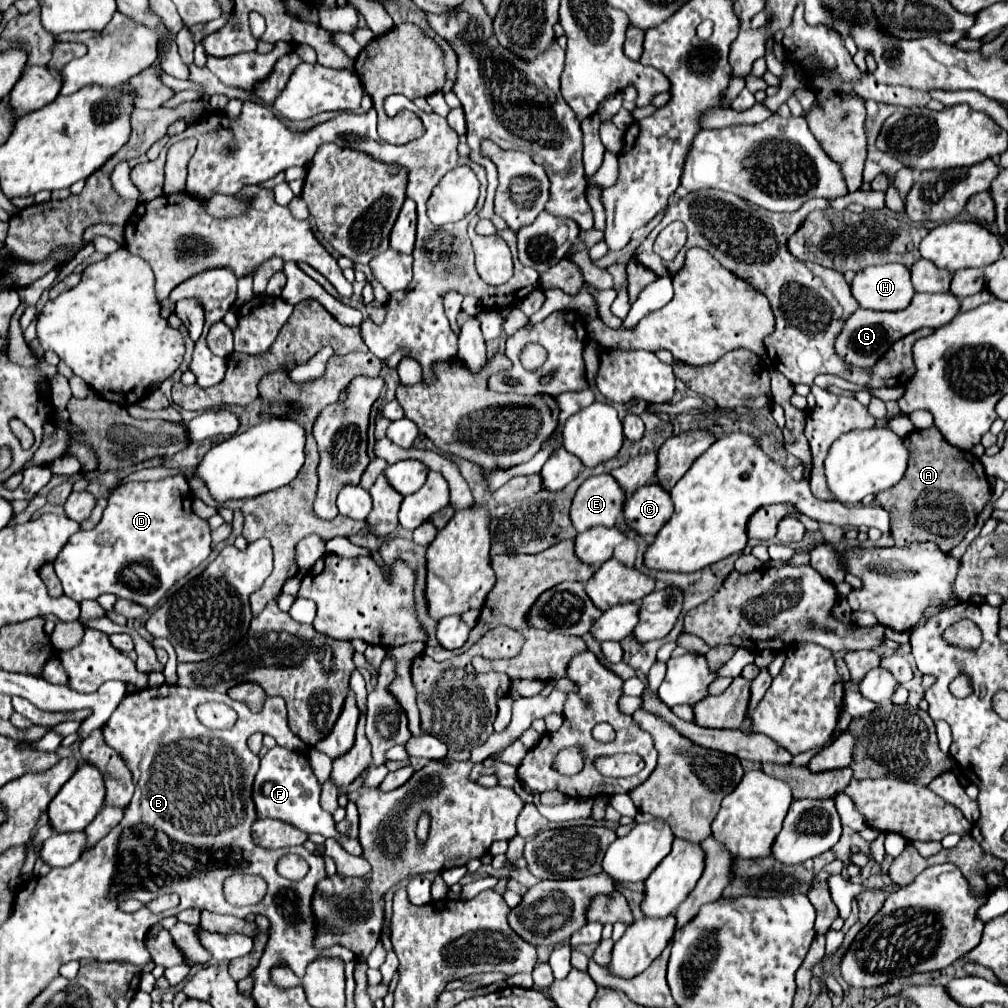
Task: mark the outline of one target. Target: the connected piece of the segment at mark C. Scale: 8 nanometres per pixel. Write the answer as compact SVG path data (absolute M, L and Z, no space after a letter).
M658 483L640 487L624 505L626 523L640 535L656 535L670 521L672 513L672 497Z

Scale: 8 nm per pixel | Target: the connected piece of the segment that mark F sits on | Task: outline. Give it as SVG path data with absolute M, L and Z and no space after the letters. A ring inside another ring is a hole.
M274 747L270 749L262 761L260 761L260 771L256 773L254 781L254 803L260 819L272 817L272 819L284 819L286 823L292 823L294 827L300 827L306 833L320 833L326 839L336 839L350 855L362 857L362 847L358 839L352 839L348 835L342 835L336 829L336 821L328 811L320 807L320 783L314 775L314 769L304 753L290 751L284 747Z

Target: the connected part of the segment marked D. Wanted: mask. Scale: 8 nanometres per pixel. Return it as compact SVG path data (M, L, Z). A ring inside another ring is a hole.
M182 475L162 481L124 483L114 489L108 497L108 507L104 509L100 523L90 531L80 529L74 533L54 563L54 571L64 587L64 595L80 603L84 599L98 599L102 593L114 593L116 597L136 601L148 609L156 607L178 579L188 575L210 555L210 525L208 521L202 521L198 515L194 515L190 505L192 491ZM136 567L144 567L150 573L150 579L146 581L136 575Z

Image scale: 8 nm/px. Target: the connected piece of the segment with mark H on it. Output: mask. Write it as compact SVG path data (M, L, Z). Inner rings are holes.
M900 263L866 267L852 281L852 295L862 309L900 311L910 305L914 293L910 269Z

